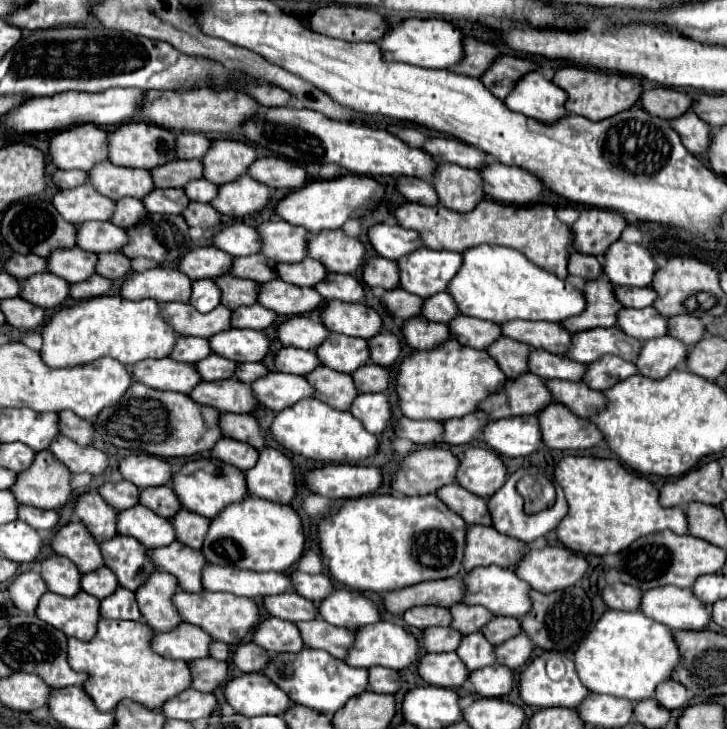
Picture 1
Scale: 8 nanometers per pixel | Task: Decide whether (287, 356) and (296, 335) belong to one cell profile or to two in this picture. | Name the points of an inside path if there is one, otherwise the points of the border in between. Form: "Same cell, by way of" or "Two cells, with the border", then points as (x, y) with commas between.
Two cells, with the border (284, 346), (297, 347), (300, 349), (307, 350), (315, 350)

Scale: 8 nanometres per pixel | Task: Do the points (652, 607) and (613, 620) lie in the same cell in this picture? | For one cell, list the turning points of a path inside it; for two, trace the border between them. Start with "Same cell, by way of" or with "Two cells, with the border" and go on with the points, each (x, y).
Two cells, with the border (639, 610), (642, 613), (644, 613), (646, 617), (649, 617), (650, 619), (657, 621), (659, 624), (665, 625), (665, 628), (671, 629), (674, 633)

